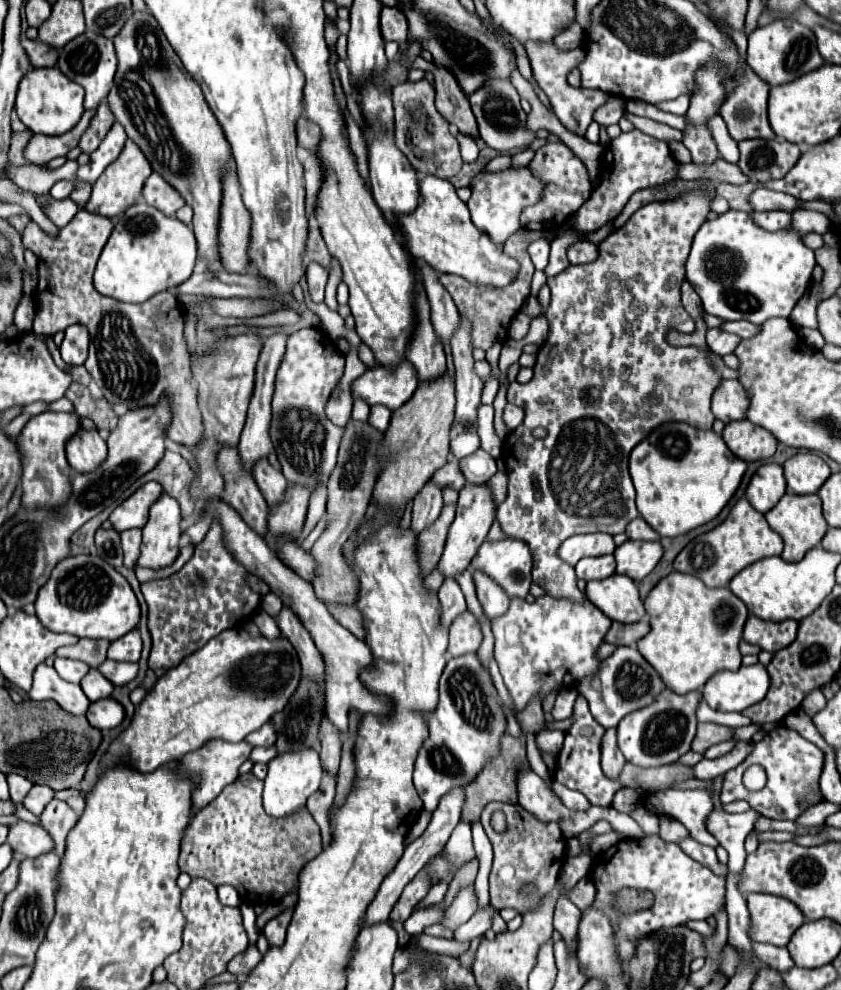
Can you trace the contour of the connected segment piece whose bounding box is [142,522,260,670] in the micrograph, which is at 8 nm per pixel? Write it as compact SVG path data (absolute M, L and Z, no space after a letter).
M214 522L206 538L196 546L192 560L180 572L172 574L172 578L142 584L142 594L148 604L148 630L152 634L150 668L176 666L222 630L238 626L238 616L252 616L260 604L260 596L244 582L246 574L232 554L226 554L222 528Z

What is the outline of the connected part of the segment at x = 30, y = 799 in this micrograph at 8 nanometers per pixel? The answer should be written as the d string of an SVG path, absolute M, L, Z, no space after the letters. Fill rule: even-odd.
M32 786L32 790L28 792L28 796L24 798L24 806L32 812L32 814L36 814L36 816L40 816L42 814L42 810L46 808L46 804L50 802L54 798L54 790L52 788L48 788L48 786Z

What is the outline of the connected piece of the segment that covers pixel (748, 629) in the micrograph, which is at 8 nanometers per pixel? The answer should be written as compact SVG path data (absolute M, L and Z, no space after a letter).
M750 616L744 626L744 640L760 646L762 650L778 652L780 648L786 648L796 638L796 630L798 630L796 620L784 620L776 624Z

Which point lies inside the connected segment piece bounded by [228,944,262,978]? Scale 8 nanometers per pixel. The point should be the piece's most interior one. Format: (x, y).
(240, 965)

